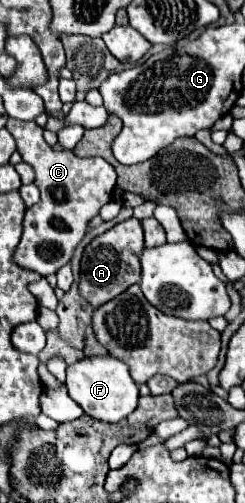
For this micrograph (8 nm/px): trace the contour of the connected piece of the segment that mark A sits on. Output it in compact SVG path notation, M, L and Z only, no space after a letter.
M128 218L108 232L96 236L82 254L80 260L80 296L90 302L92 308L98 308L118 294L122 294L128 286L136 284L140 278L140 254L144 250L144 230L138 218Z

